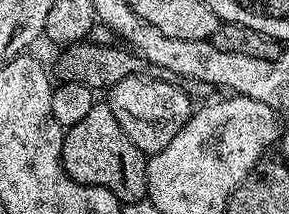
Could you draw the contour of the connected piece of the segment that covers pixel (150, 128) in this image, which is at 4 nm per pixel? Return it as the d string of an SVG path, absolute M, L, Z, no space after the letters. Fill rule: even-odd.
M130 75L125 77L125 81L117 81L117 85L109 88L108 95L111 96L106 96L105 102L113 109L113 117L117 117L129 141L133 141L137 149L141 149L144 155L150 157L165 149L165 145L169 145L169 141L173 141L173 137L177 137L180 129L191 120L193 99L178 82L168 81L166 78L147 78Z

